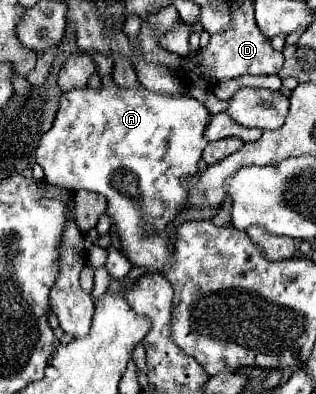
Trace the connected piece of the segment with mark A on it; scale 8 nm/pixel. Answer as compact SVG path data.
M117 85L73 89L61 95L53 127L39 141L37 163L43 167L49 185L71 193L87 189L105 195L107 213L113 217L125 257L133 265L143 267L145 273L161 273L173 255L167 225L175 219L187 199L187 189L183 187L181 177L193 177L199 171L197 163L207 145L203 135L207 123L207 107L189 95L161 95L145 87L121 89Z

